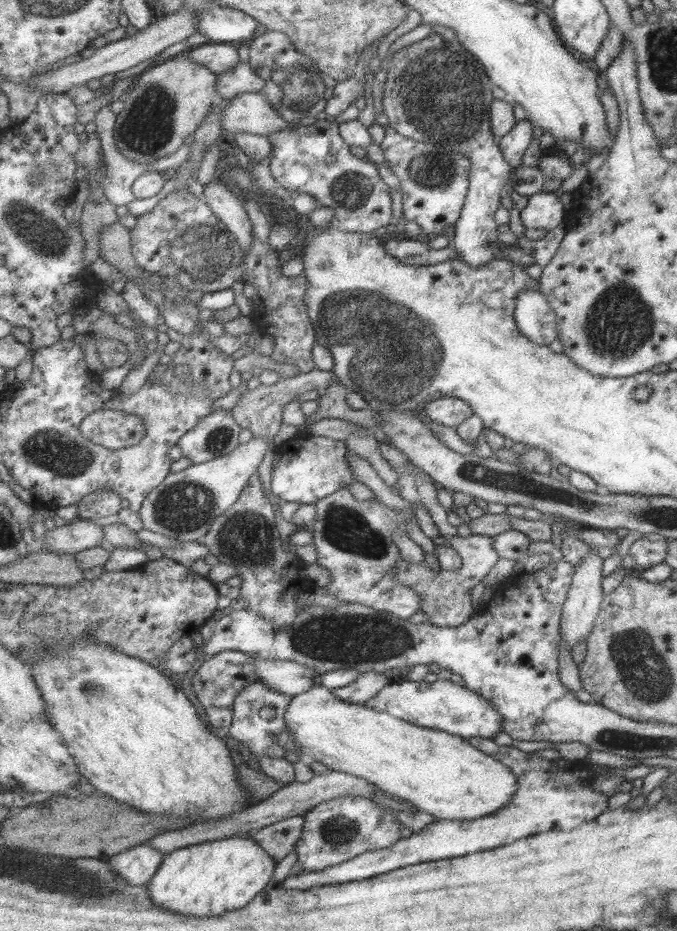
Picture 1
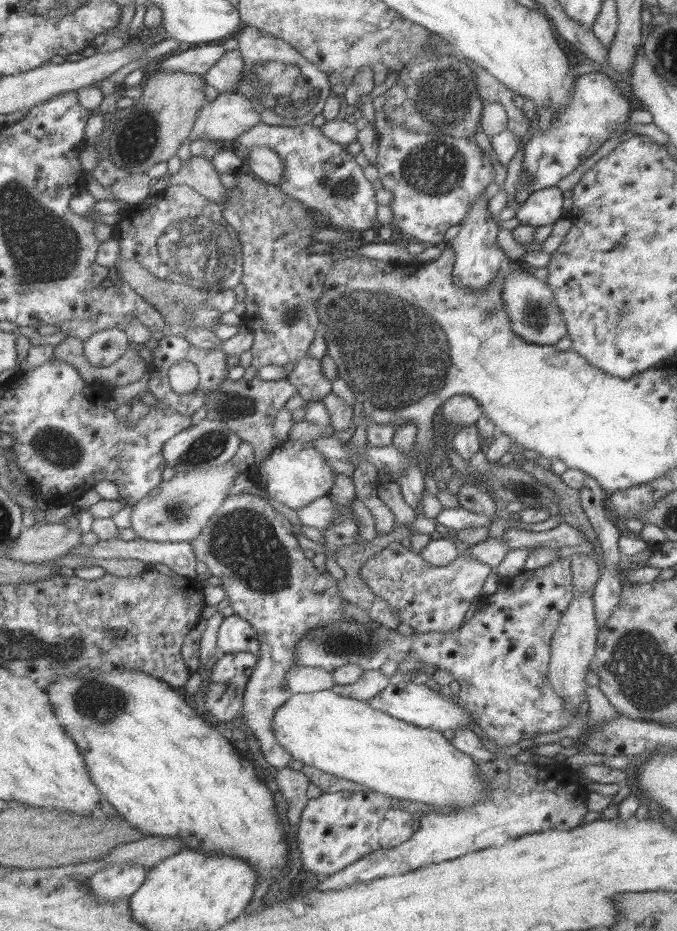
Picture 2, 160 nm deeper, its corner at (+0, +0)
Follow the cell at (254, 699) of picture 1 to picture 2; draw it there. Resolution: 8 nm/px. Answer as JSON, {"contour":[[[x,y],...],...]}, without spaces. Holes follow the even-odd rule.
{"contour":[[[237,493],[227,496],[210,523],[192,541],[199,562],[204,562],[209,573],[222,582],[230,606],[236,614],[250,621],[258,634],[262,653],[245,691],[242,718],[253,731],[265,759],[277,769],[287,768],[294,760],[294,756],[279,745],[273,719],[278,709],[294,696],[287,684],[287,673],[297,665],[298,644],[316,626],[349,619],[337,579],[328,571],[320,571],[314,559],[305,556],[305,550],[301,550],[295,538],[296,529],[267,500]]]}

